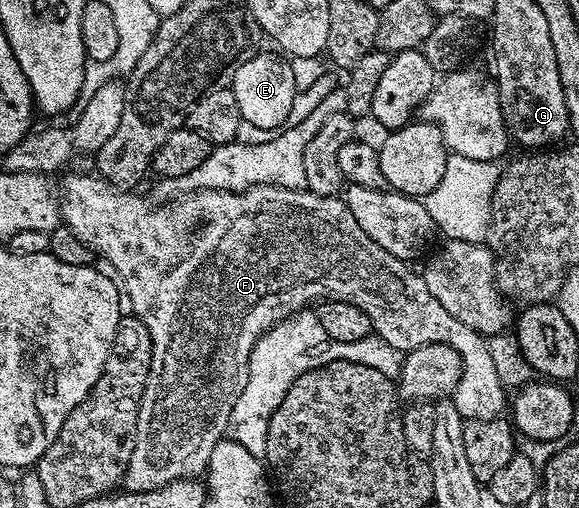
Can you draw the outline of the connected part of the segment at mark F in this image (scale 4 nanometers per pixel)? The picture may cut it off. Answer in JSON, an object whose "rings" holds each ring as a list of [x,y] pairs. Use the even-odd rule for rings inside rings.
{"rings":[[[76,172],[72,176],[63,178],[58,201],[61,223],[64,227],[72,230],[72,234],[76,234],[76,238],[80,238],[80,242],[84,242],[84,246],[88,246],[99,257],[105,257],[108,262],[112,262],[112,265],[116,266],[120,277],[123,278],[123,289],[126,290],[128,298],[131,299],[130,312],[139,316],[144,322],[144,326],[148,326],[148,334],[152,338],[152,362],[138,411],[138,425],[134,435],[132,458],[126,467],[125,491],[147,492],[153,488],[163,488],[168,482],[201,477],[207,471],[209,455],[212,454],[213,447],[216,446],[218,440],[226,436],[226,427],[228,426],[228,418],[232,414],[232,406],[236,406],[236,398],[240,398],[244,386],[248,386],[248,366],[256,342],[272,325],[279,324],[281,320],[288,318],[293,312],[303,311],[309,307],[314,296],[324,298],[330,295],[339,300],[347,300],[350,304],[355,304],[360,310],[364,310],[364,314],[368,314],[370,327],[377,336],[388,346],[394,346],[404,353],[411,352],[416,346],[424,346],[432,342],[452,346],[452,350],[456,350],[462,359],[462,373],[458,384],[454,387],[452,399],[456,410],[462,415],[463,421],[497,420],[503,415],[502,406],[505,402],[507,405],[508,392],[500,382],[500,374],[496,374],[496,366],[492,363],[492,354],[487,337],[468,326],[464,326],[464,322],[460,322],[460,318],[452,318],[452,314],[448,314],[448,310],[444,310],[444,306],[440,306],[440,302],[436,302],[436,298],[432,298],[432,290],[428,290],[426,279],[421,274],[417,271],[413,272],[407,261],[393,257],[392,254],[388,254],[387,250],[381,249],[376,242],[368,238],[368,235],[360,230],[359,223],[352,216],[345,199],[338,196],[317,196],[315,192],[306,188],[282,189],[276,185],[256,185],[242,192],[202,189],[165,204],[155,203],[150,198],[145,200],[144,197],[137,196],[136,193],[137,191],[134,190],[116,188],[97,174],[84,176]]]}

